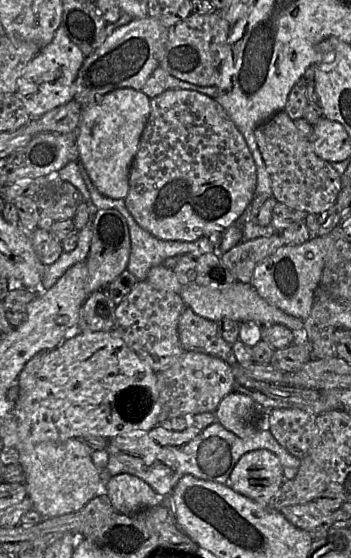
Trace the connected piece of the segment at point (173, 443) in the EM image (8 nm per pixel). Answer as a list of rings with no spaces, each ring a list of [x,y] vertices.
[[[217,421],[204,429],[190,426],[183,431],[173,431],[162,425],[156,425],[149,431],[134,430],[123,433],[109,439],[105,450],[93,452],[92,459],[98,467],[99,472],[100,469],[106,468],[111,476],[121,473],[137,476],[150,485],[157,494],[168,497],[184,475],[192,475],[198,479],[227,484],[230,473],[241,456],[247,452],[259,449],[266,449],[278,457],[283,467],[285,481],[291,480],[296,476],[301,459],[291,455],[284,447],[282,447],[266,426],[260,426],[258,432],[251,437],[240,438],[224,428]]]

